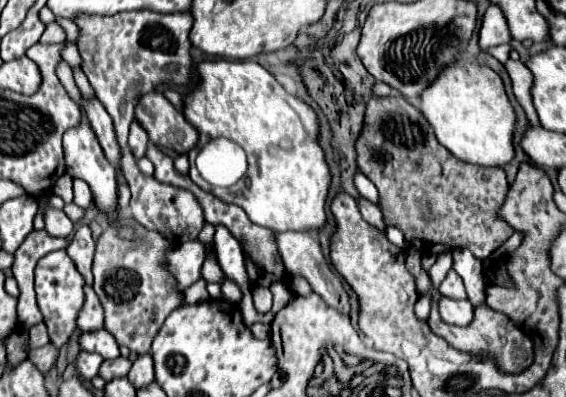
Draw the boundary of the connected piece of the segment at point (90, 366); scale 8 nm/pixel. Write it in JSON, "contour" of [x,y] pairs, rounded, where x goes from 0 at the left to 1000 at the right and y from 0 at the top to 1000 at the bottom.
{"contour":[[[143,884],[143,889],[136,894],[136,904],[133,904],[133,924],[136,924],[140,945],[143,945],[147,955],[154,955],[154,960],[171,945],[178,914],[182,914],[182,904],[178,904],[175,894],[154,889],[154,884]]]}

